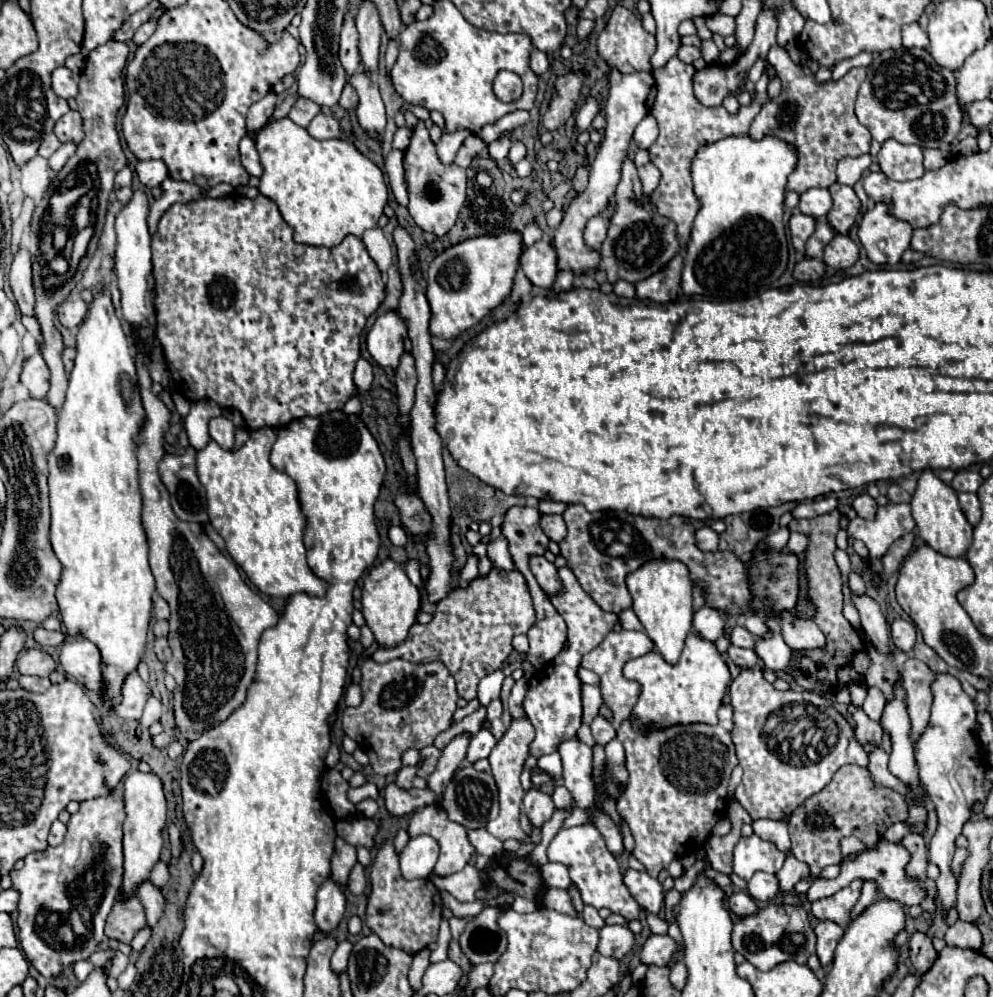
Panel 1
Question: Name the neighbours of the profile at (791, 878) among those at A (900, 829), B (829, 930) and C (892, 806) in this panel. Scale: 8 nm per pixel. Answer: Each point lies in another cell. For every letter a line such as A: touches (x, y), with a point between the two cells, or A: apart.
A: apart
B: apart
C: touches (802, 861)

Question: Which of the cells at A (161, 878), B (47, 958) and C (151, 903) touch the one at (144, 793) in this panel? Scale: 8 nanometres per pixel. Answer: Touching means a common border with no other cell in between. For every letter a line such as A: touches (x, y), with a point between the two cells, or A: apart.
A: touches (152, 870)
B: touches (121, 842)
C: touches (140, 884)

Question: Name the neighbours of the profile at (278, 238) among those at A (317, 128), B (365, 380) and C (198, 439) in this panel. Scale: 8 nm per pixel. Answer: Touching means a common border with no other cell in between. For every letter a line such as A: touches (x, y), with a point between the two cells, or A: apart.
A: apart
B: touches (353, 376)
C: touches (209, 399)

